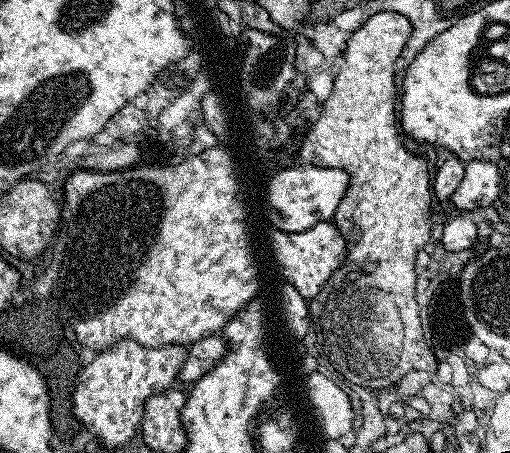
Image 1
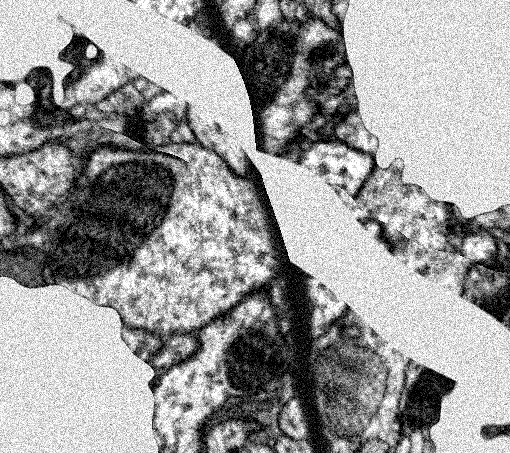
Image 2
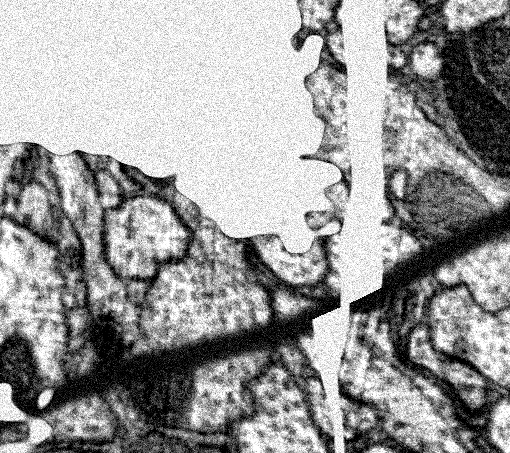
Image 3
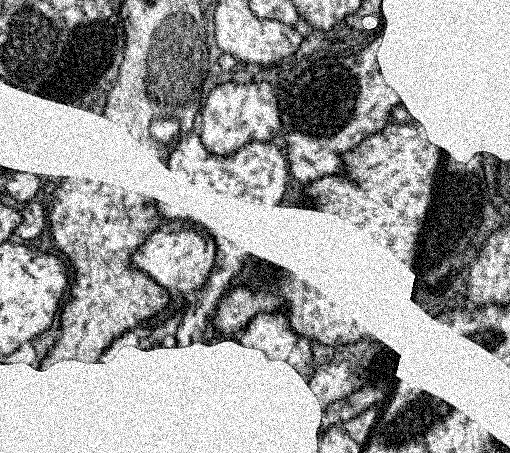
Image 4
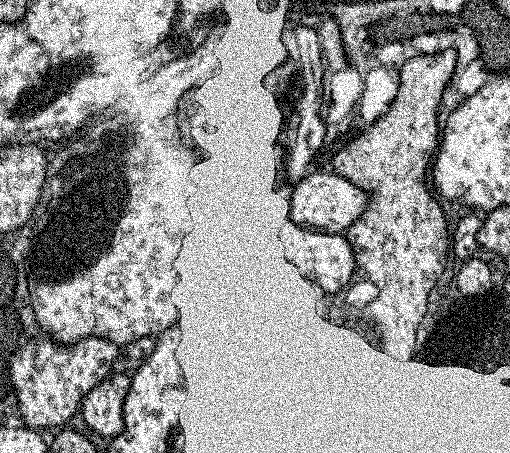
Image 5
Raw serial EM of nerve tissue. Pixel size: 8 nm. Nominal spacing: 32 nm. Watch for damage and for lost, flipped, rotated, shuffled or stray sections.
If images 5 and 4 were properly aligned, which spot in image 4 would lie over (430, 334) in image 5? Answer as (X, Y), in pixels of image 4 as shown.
(105, 72)

